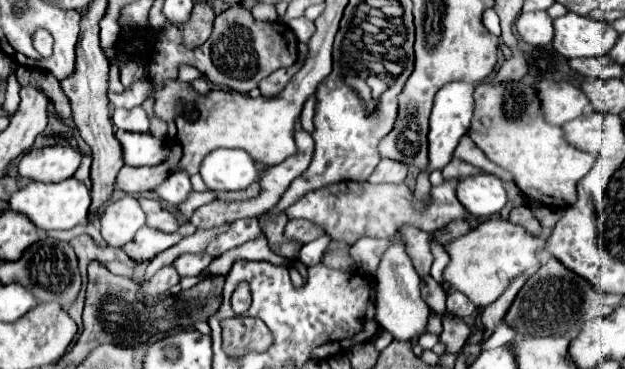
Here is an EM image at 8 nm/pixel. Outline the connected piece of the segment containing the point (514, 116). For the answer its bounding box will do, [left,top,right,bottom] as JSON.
[467,80,595,206]

